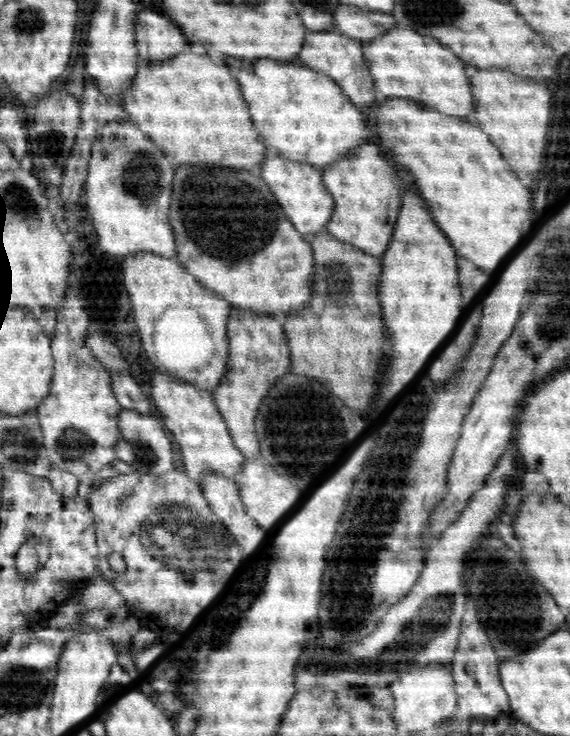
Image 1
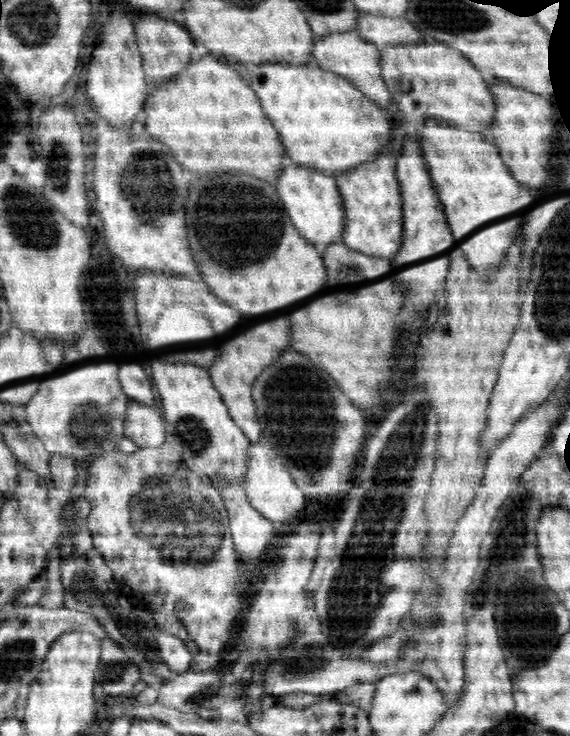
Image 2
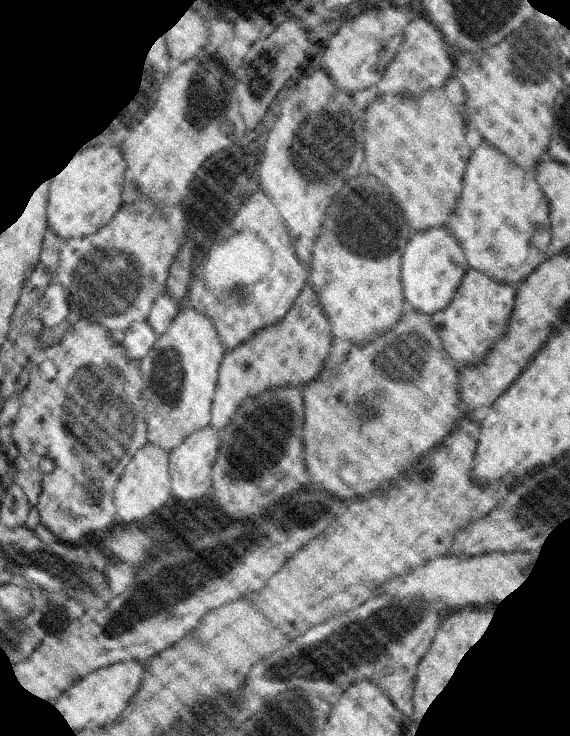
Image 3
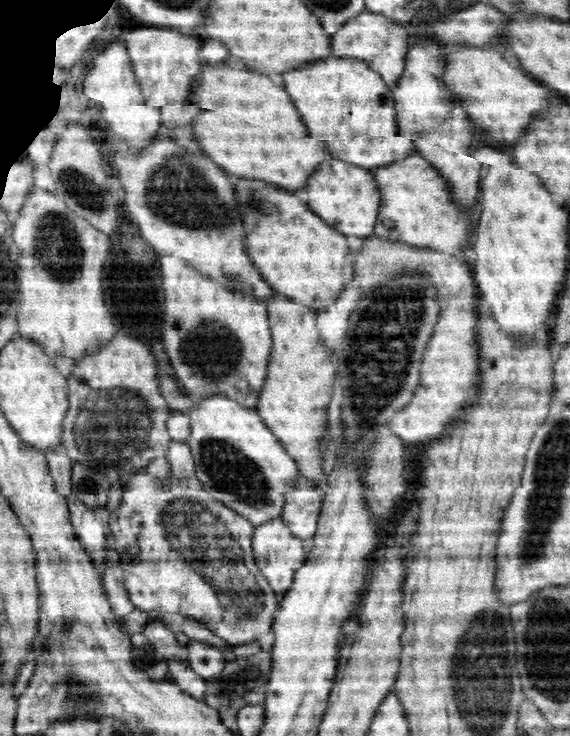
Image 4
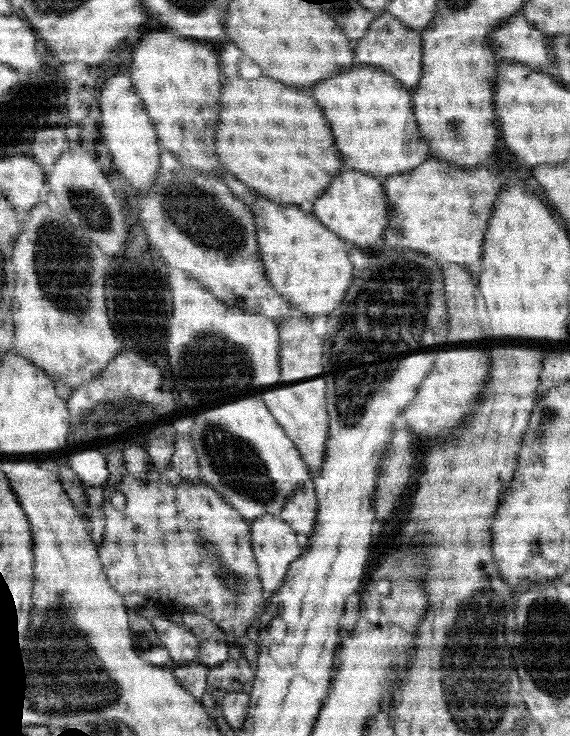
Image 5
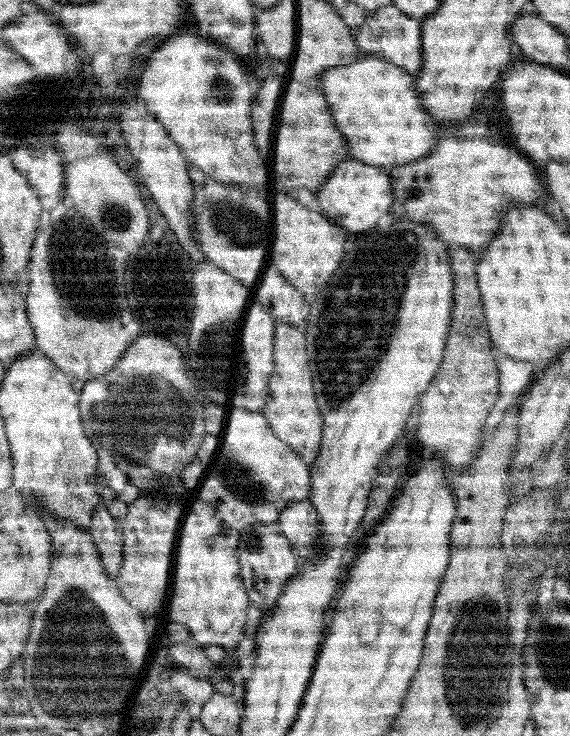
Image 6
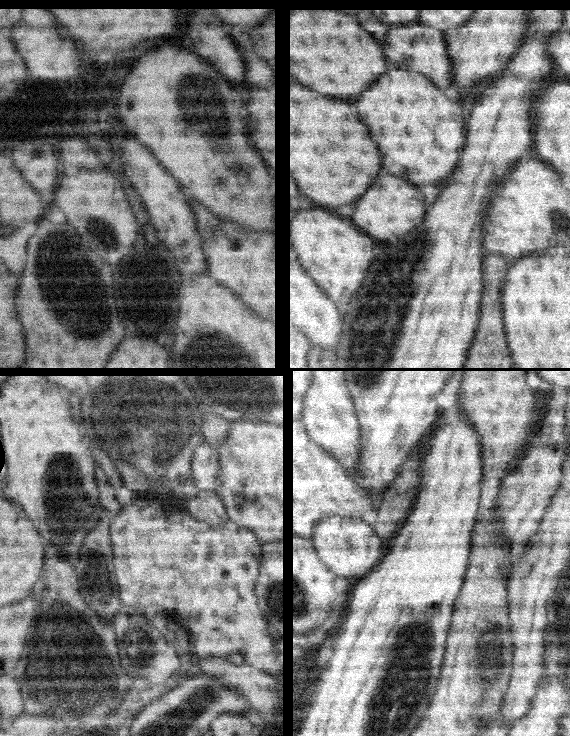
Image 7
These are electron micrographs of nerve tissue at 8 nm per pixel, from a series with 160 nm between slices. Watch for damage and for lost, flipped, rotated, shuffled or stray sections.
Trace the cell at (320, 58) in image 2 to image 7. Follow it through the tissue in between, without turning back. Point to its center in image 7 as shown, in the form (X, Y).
(420, 48)

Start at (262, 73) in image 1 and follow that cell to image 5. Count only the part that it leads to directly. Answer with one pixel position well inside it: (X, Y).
(373, 113)

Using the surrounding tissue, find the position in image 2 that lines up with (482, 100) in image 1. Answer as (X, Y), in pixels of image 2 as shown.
(476, 102)

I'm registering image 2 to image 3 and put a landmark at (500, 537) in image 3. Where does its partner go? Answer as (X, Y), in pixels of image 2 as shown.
(554, 332)

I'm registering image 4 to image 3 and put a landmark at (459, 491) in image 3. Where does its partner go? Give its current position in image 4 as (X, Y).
(504, 336)

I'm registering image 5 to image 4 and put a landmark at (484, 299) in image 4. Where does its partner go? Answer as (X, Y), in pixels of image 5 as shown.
(479, 316)

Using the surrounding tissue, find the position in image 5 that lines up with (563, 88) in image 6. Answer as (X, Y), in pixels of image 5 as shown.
(569, 96)

